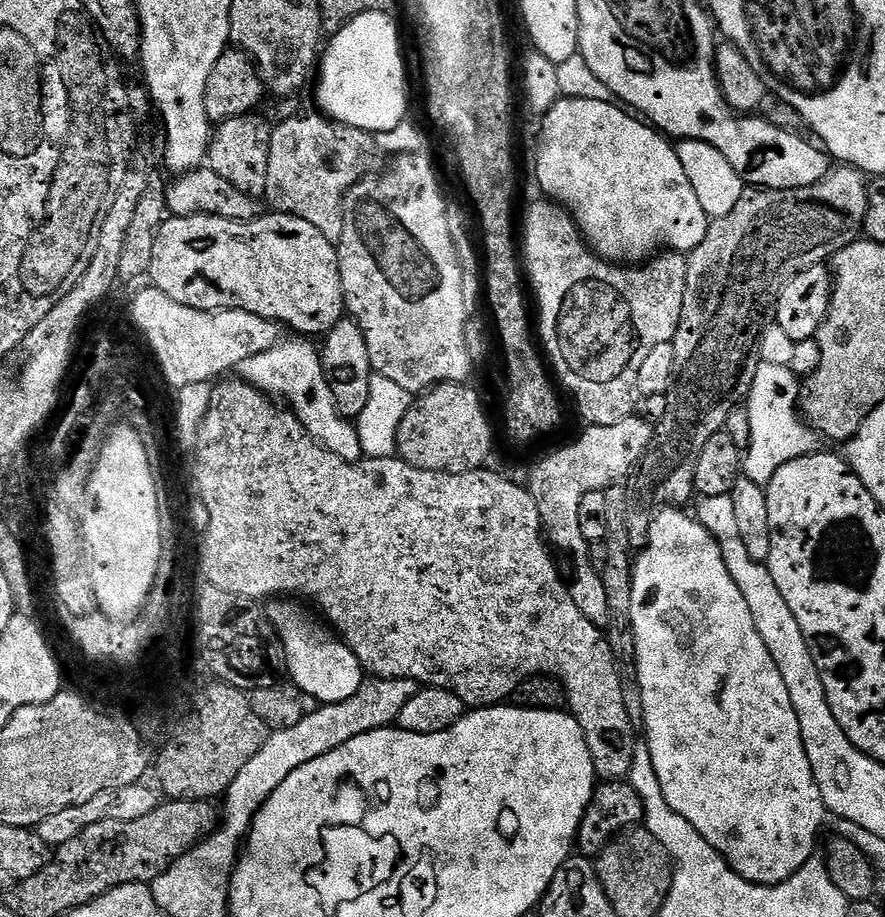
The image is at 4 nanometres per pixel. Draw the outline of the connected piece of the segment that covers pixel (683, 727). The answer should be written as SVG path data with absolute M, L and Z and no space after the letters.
M676 506L665 507L652 519L648 543L639 549L632 565L632 578L631 617L637 640L638 682L642 688L645 711L643 731L648 734L646 743L654 762L654 774L658 774L658 786L662 786L666 802L670 802L672 809L678 810L678 814L682 814L682 818L686 818L686 822L690 822L690 826L694 826L694 830L698 830L698 834L702 834L702 838L706 838L706 842L710 842L710 846L714 846L714 850L718 850L718 854L722 854L724 861L742 878L755 884L786 882L786 878L795 874L807 860L813 859L816 839L821 839L818 825L825 807L822 790L818 790L818 782L814 782L814 770L810 770L810 758L806 758L806 746L802 746L798 714L794 714L790 690L786 690L782 673L778 666L774 666L774 658L770 658L770 650L766 650L766 642L762 642L758 626L754 626L754 614L750 614L750 606L746 606L746 598L742 598L738 582L734 582L734 578L730 578L730 570L726 570L718 542L695 515L687 516Z

